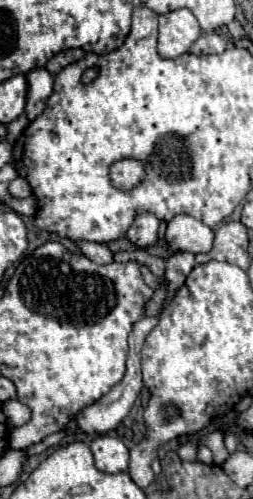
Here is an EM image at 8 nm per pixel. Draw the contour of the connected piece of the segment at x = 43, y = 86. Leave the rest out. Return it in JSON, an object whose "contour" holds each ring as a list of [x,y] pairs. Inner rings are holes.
{"contour":[[[33,69],[27,77],[29,77],[29,101],[25,113],[29,121],[33,121],[43,113],[45,101],[53,93],[53,77],[47,73],[47,69]]]}

